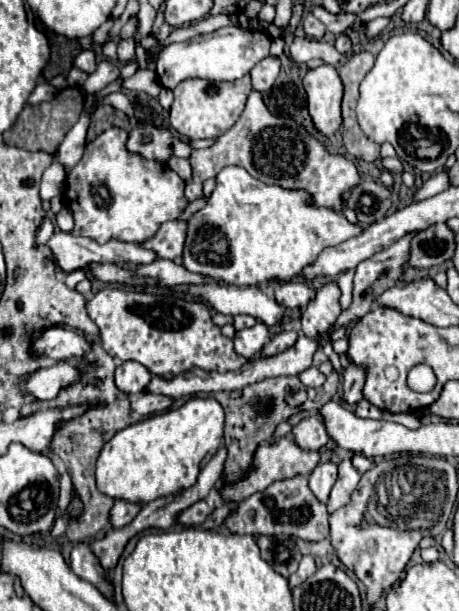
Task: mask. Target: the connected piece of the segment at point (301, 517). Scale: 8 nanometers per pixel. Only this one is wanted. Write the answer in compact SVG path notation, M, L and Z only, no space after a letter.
M294 476L292 480L280 480L276 484L270 484L264 492L256 492L250 498L242 500L238 508L230 512L230 516L224 520L220 528L226 528L234 534L252 534L252 536L284 534L284 536L294 536L294 538L302 538L308 542L320 542L328 538L330 534L326 504L320 504L316 496L312 496L306 476Z

